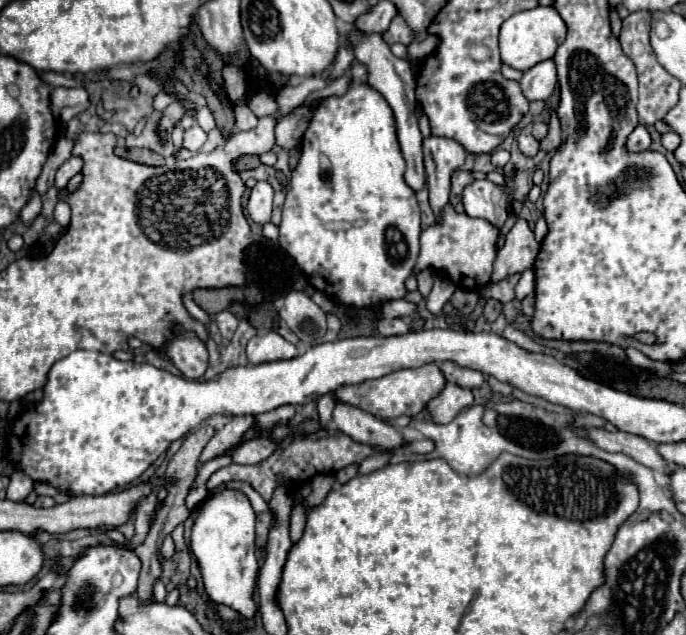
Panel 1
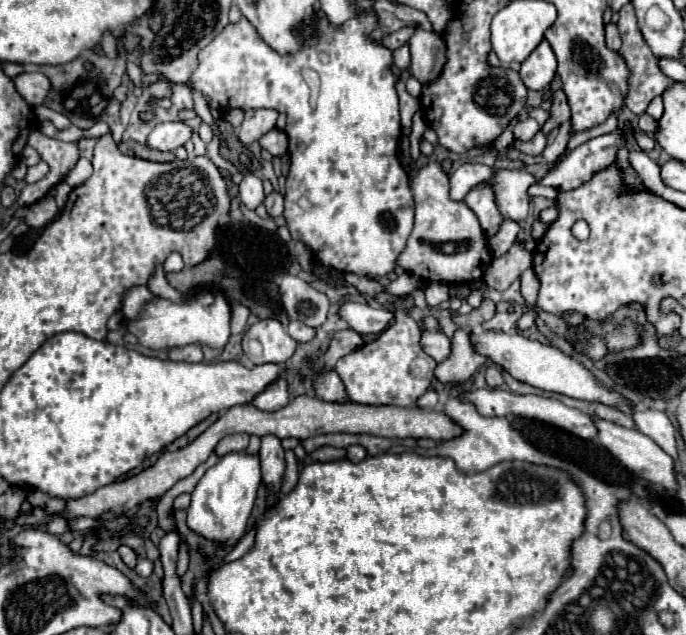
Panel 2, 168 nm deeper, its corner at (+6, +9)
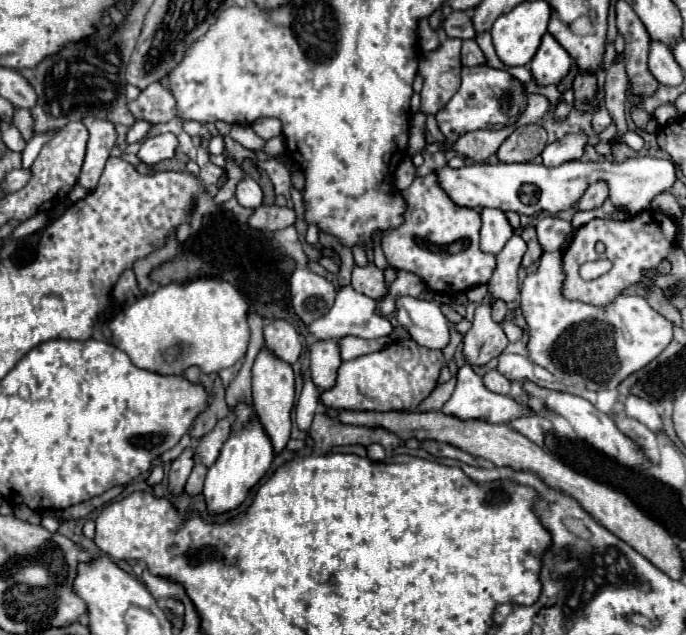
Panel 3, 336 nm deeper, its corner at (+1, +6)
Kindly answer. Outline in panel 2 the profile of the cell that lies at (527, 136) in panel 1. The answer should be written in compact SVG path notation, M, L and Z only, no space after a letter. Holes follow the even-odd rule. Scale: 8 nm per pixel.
M534 138L530 142L514 142L514 148L528 154L528 156L540 156L546 148L546 138Z

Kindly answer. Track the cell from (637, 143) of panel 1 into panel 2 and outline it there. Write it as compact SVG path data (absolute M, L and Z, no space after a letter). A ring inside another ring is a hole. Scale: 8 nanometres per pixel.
M610 132L588 140L586 144L574 148L554 172L542 178L542 186L554 186L558 190L574 190L590 182L594 174L608 168L616 158L618 148L624 146L622 132Z

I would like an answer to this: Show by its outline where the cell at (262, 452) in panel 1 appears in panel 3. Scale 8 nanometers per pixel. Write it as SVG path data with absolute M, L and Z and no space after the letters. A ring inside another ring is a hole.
M225 417L225 419L221 419L221 421L215 425L215 429L213 429L211 433L207 433L207 435L199 441L195 453L197 453L199 461L201 461L205 467L211 467L211 465L217 461L217 457L219 457L219 453L221 453L221 447L223 447L223 443L227 441L227 437L231 437L233 429L235 429L235 427L233 427L233 421L231 421L229 417Z

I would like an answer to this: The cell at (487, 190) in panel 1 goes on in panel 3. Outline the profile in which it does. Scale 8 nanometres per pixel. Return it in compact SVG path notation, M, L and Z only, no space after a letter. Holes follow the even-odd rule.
M485 207L485 209L481 209L481 219L483 219L481 249L497 255L503 249L503 245L511 239L513 229L501 209L487 209Z

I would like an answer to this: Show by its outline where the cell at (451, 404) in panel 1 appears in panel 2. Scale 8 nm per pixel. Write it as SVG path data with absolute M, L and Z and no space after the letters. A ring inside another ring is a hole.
M456 328L452 336L450 356L438 364L436 378L444 384L464 384L472 378L472 374L480 368L480 364L488 362L486 356L476 354L472 346L472 330Z

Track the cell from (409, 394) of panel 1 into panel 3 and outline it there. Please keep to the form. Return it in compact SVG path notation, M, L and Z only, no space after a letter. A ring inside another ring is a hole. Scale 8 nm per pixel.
M399 339L381 351L343 361L337 373L337 383L331 391L319 395L319 401L331 409L353 411L405 411L421 405L437 385L443 367L443 353L423 349L413 339Z

